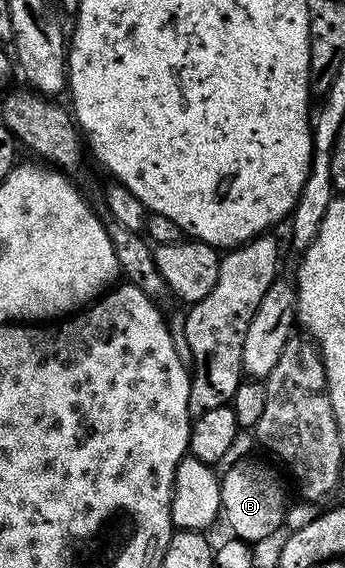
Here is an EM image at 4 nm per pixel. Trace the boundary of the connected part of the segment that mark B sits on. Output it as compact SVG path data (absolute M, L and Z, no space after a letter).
M242 462L234 466L220 478L222 484L222 509L224 522L230 525L229 533L243 542L257 544L269 534L278 530L282 517L286 514L286 494L278 483L278 478L270 470L257 466L254 462Z

